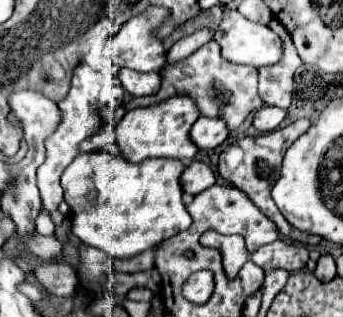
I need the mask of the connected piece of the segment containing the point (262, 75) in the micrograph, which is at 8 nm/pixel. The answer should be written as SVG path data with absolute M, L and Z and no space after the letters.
M274 17L268 26L283 40L283 58L269 68L259 68L259 96L267 106L289 108L295 84L293 76L303 62L283 24Z

